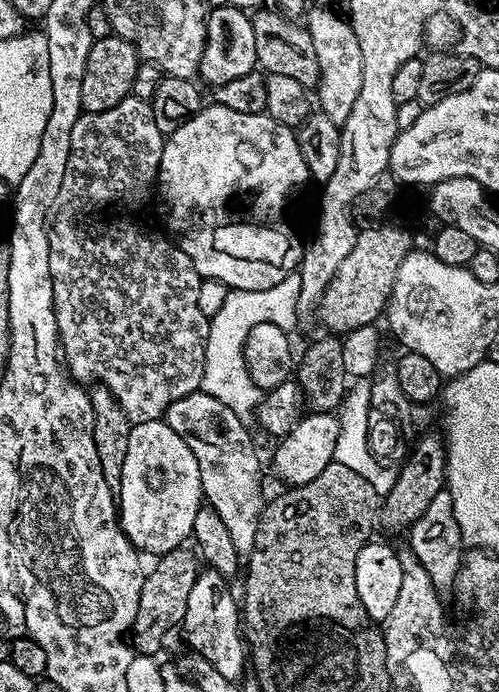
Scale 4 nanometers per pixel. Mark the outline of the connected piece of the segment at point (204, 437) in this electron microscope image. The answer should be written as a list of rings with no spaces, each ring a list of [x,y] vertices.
[[[200,389],[191,392],[186,398],[172,403],[167,408],[164,421],[171,426],[172,430],[186,442],[200,470],[201,490],[203,499],[207,505],[215,510],[220,520],[230,532],[234,546],[239,557],[246,558],[253,549],[254,536],[257,533],[257,523],[260,521],[261,510],[266,503],[266,495],[262,492],[262,468],[260,460],[254,450],[254,442],[251,434],[244,426],[243,417],[234,414],[234,410],[222,405],[212,395],[208,395]]]

